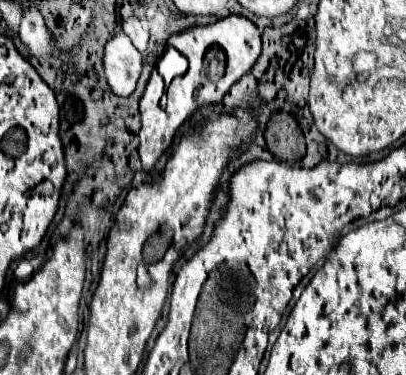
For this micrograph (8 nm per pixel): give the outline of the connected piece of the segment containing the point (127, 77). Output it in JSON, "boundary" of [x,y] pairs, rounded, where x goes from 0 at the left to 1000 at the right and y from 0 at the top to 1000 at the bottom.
{"boundary":[[[305,85],[281,91],[256,123],[251,165],[271,240],[286,256],[315,261],[350,192],[350,144],[330,128],[325,107]]]}

